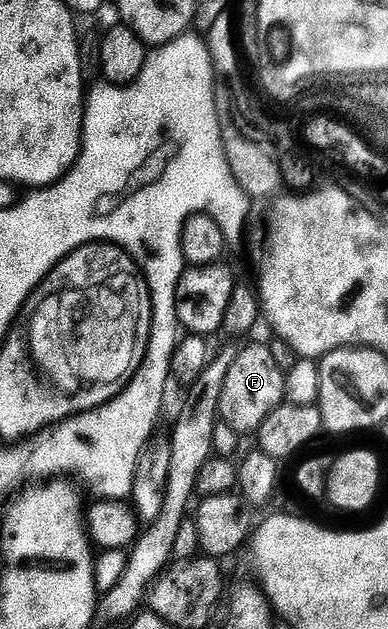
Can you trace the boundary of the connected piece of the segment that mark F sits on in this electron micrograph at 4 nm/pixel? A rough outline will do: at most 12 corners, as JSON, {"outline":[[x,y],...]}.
{"outline":[[268,345],[234,353],[219,416],[254,433],[285,400]]}

